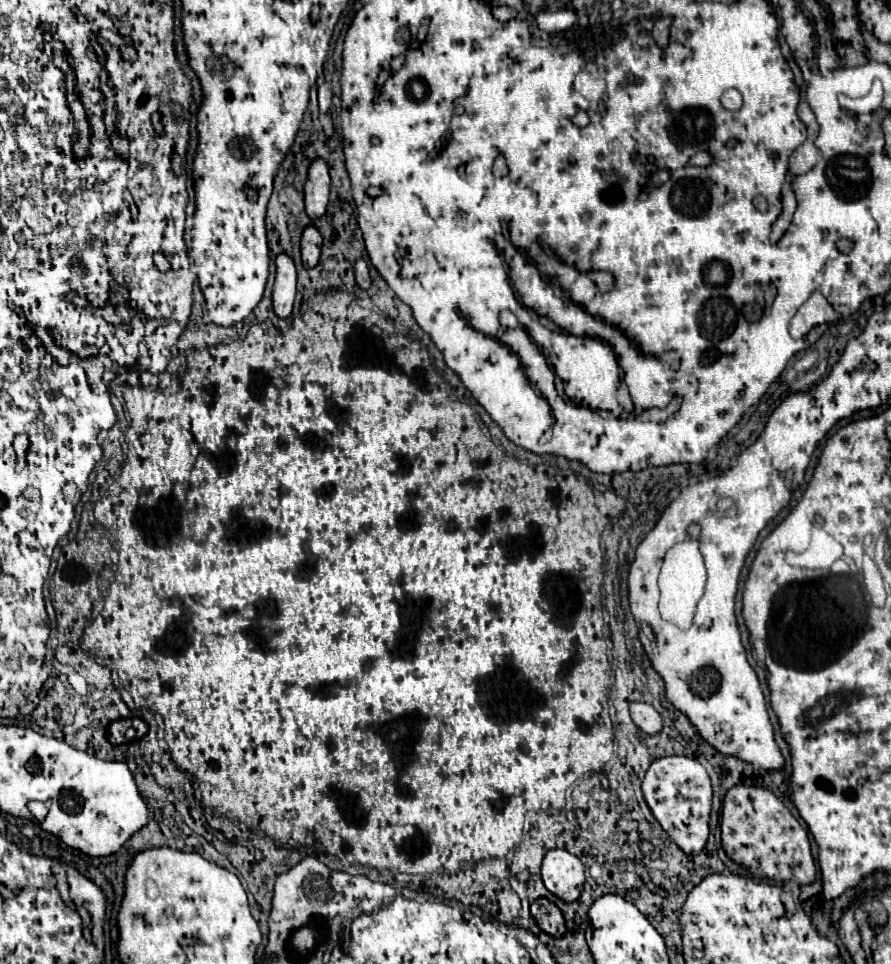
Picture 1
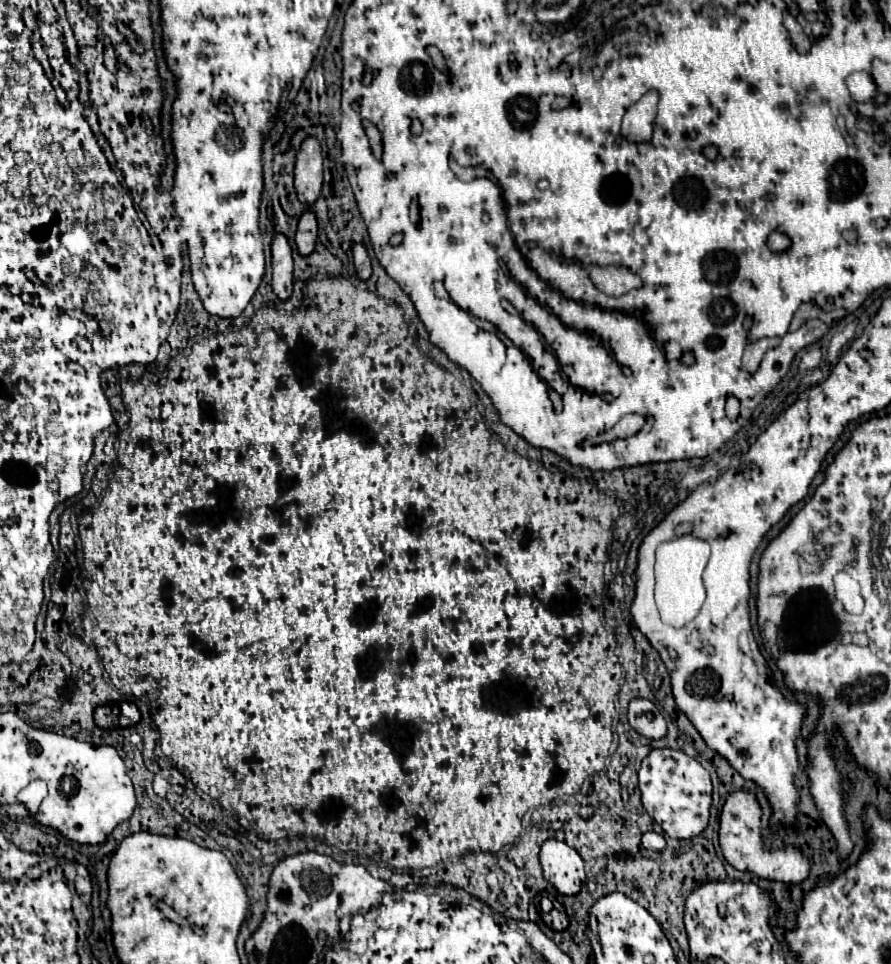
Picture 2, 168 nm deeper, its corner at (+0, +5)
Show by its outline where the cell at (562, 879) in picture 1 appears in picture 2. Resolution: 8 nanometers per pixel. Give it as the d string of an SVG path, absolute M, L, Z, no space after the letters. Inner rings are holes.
M548 839L542 845L540 865L544 879L562 895L576 895L586 879L582 857L576 853L576 849L558 839Z

